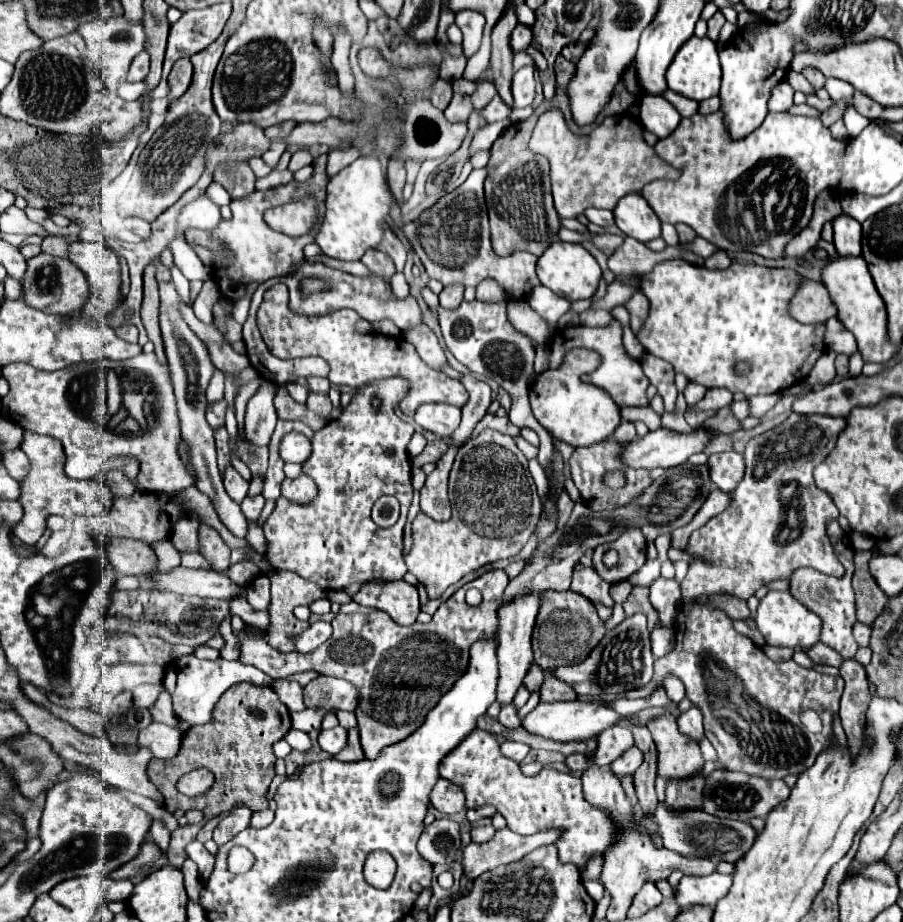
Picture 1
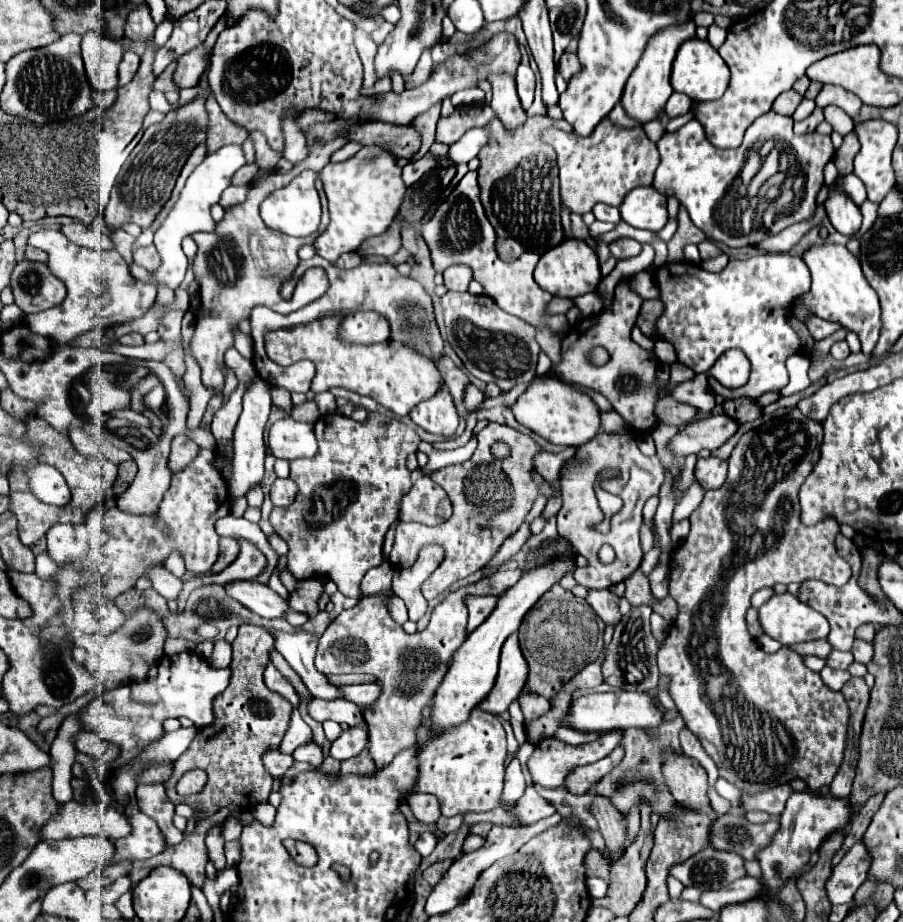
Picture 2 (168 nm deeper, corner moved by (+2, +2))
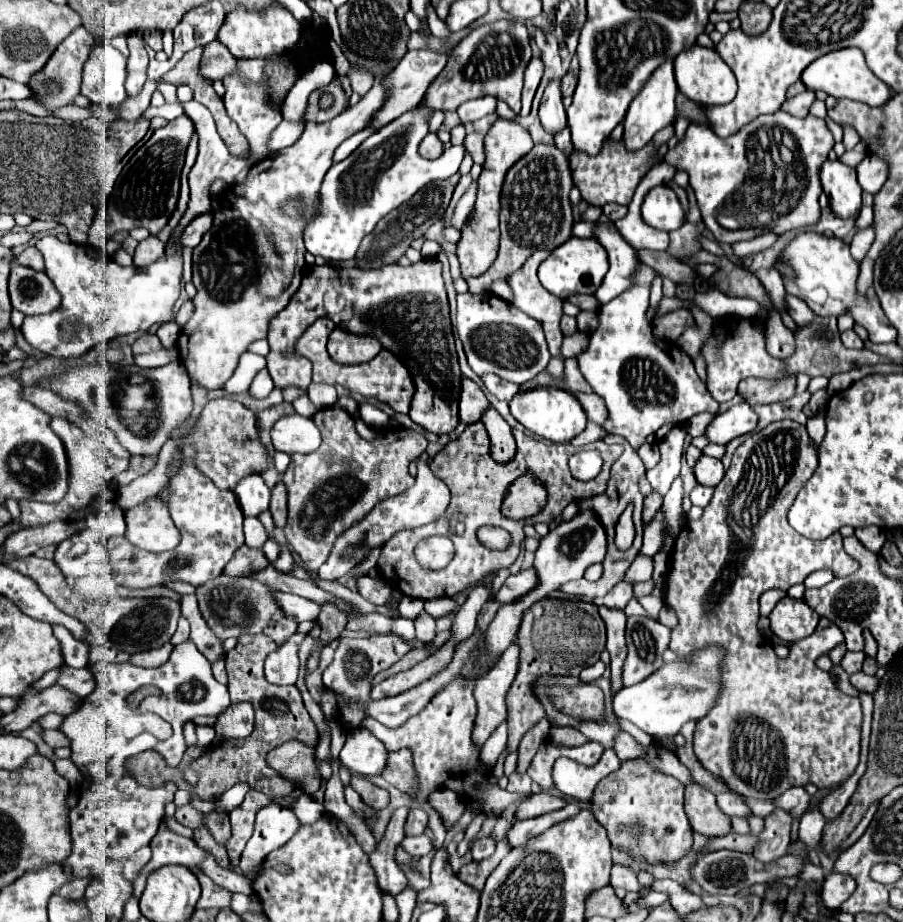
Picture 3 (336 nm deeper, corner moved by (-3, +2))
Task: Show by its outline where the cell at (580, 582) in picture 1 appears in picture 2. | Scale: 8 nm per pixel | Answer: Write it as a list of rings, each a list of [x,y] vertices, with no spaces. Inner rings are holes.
[[[588,588],[588,596],[586,602],[594,608],[594,612],[606,622],[606,624],[616,624],[620,620],[620,612],[618,612],[618,596],[614,596],[608,588],[604,590],[590,590]]]

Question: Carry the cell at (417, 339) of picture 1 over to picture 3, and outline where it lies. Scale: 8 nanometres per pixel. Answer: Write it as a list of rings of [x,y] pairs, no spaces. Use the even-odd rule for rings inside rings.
[[[463,378],[461,398],[459,398],[459,420],[463,424],[475,424],[475,422],[479,422],[483,418],[483,414],[489,408],[491,408],[491,404],[485,398],[483,390],[475,382]]]

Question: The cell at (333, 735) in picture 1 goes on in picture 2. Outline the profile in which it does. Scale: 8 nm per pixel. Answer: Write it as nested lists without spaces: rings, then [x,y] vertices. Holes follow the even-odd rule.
[[[346,728],[332,742],[330,756],[336,760],[346,760],[360,754],[360,750],[364,750],[366,746],[368,746],[368,732],[364,728]]]

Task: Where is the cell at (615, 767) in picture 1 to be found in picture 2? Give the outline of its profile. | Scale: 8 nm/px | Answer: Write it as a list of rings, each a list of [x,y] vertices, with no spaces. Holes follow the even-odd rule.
[[[618,746],[616,750],[612,750],[612,754],[608,754],[606,758],[602,758],[600,762],[588,764],[588,766],[580,766],[574,770],[574,774],[568,774],[566,778],[566,786],[570,792],[582,794],[588,790],[590,784],[594,784],[596,780],[600,780],[602,776],[606,776],[608,772],[612,772],[614,766],[618,766],[624,758],[624,748]]]

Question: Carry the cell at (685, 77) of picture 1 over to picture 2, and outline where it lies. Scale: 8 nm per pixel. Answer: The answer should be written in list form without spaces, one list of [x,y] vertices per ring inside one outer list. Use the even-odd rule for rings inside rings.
[[[690,38],[678,48],[678,54],[672,66],[672,76],[670,76],[670,84],[676,92],[690,96],[694,102],[716,100],[724,94],[724,88],[728,88],[728,78],[730,78],[728,66],[722,62],[720,54],[716,52],[716,48],[710,46],[708,40]]]

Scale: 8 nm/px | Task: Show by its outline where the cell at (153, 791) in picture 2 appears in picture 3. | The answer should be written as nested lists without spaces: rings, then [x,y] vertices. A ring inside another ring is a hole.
[[[161,824],[161,830],[151,840],[153,858],[145,866],[147,872],[153,872],[155,868],[161,868],[165,864],[185,864],[199,868],[205,850],[201,850],[191,838],[183,838],[173,834],[171,830],[165,830],[165,824]]]

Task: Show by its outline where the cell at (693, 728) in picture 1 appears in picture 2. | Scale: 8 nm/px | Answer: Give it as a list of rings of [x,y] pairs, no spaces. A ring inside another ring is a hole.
[[[684,726],[682,730],[680,730],[680,744],[682,744],[682,750],[684,750],[684,754],[688,754],[688,756],[692,756],[692,758],[696,758],[704,768],[706,768],[706,772],[708,772],[708,778],[710,778],[710,786],[716,782],[716,778],[718,778],[718,768],[716,768],[716,764],[714,764],[714,760],[704,752],[704,748],[702,748],[702,744],[700,744],[700,740]]]

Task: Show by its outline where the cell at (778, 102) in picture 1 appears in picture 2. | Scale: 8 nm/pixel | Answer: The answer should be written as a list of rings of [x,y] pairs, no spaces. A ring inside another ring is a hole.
[[[788,90],[788,92],[780,94],[780,96],[774,100],[772,110],[774,110],[774,112],[780,112],[780,114],[786,114],[786,116],[792,116],[802,98],[804,98],[804,96],[798,94],[796,90]]]

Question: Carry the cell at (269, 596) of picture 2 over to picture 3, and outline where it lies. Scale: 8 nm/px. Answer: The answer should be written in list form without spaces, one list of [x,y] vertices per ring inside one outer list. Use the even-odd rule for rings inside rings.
[[[275,592],[275,598],[281,604],[281,608],[285,610],[287,618],[291,618],[295,622],[305,622],[305,620],[315,622],[319,618],[321,606],[317,606],[315,602],[309,602],[305,598],[297,598],[293,594],[281,594],[281,592]]]

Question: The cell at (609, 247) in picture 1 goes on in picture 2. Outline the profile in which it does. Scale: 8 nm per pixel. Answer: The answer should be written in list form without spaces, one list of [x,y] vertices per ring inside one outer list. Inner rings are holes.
[[[620,238],[620,240],[614,240],[610,244],[610,252],[616,260],[624,260],[624,258],[632,258],[632,256],[638,256],[642,250],[640,242],[636,240],[630,240],[630,238]]]

